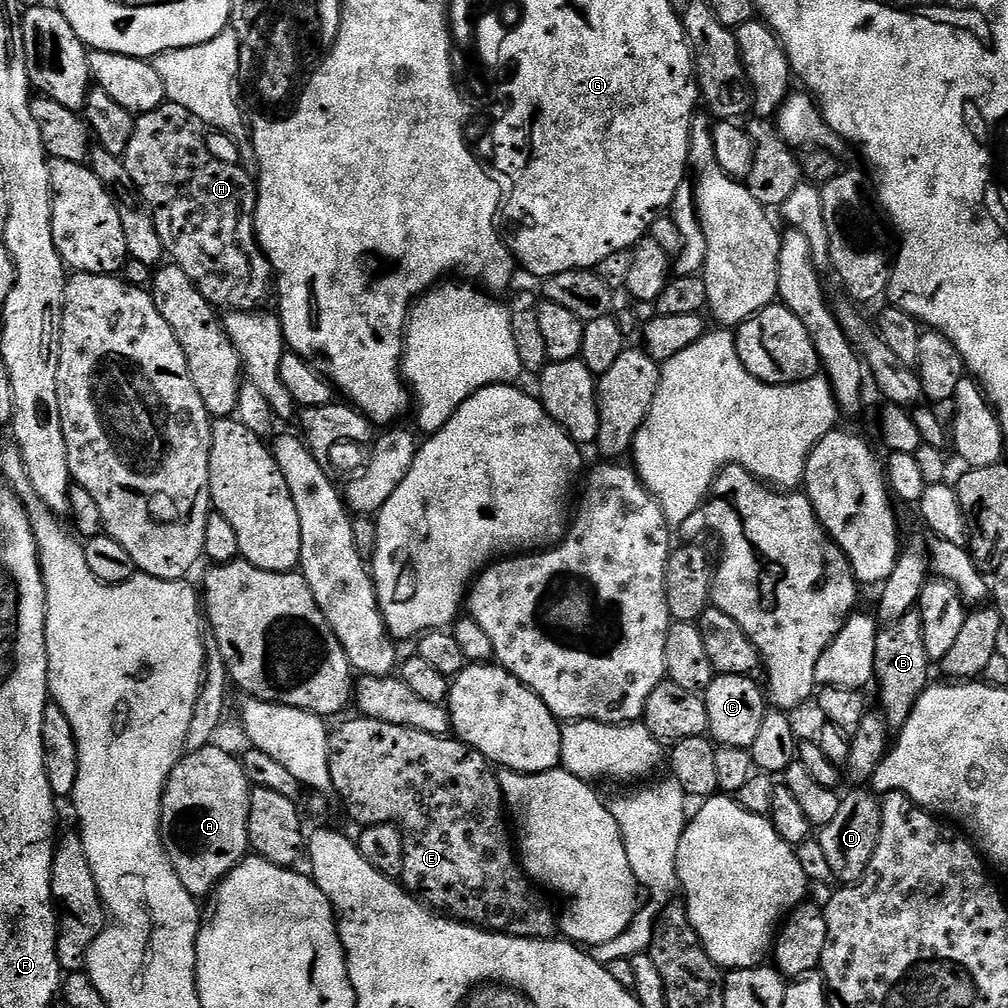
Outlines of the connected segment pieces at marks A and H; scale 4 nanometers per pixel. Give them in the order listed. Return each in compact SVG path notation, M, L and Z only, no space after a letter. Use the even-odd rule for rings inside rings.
M209 746L197 752L188 752L174 766L160 807L160 842L164 845L174 866L174 874L197 898L211 897L221 880L225 880L244 857L249 855L248 827L250 826L250 798L253 785L249 784L243 763L224 748Z
M171 102L136 116L130 146L126 146L123 164L141 192L153 214L154 226L161 238L167 259L176 264L195 284L197 290L217 310L256 312L274 296L274 273L260 242L256 239L257 181L253 173L240 164L218 162L210 154L206 139L206 125L186 106Z

